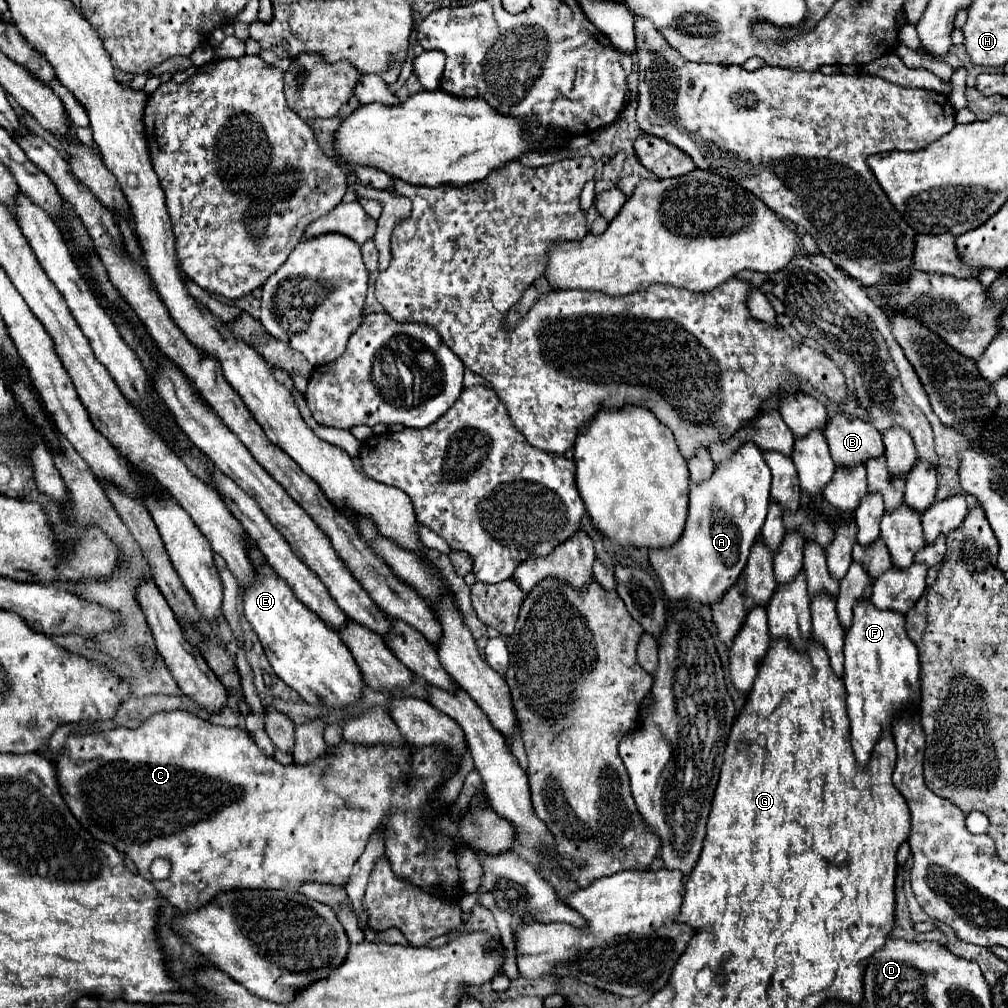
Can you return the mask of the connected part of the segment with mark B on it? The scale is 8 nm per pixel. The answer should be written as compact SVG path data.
M833 413L825 425L825 437L835 465L847 467L883 455L881 433L855 415Z

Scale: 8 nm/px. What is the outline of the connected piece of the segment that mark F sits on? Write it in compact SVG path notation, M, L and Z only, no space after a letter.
M857 601L853 621L845 637L845 693L847 715L851 721L851 743L859 763L867 763L883 729L891 727L893 717L907 705L919 703L919 657L915 643L907 637L905 615L877 609L871 601Z

